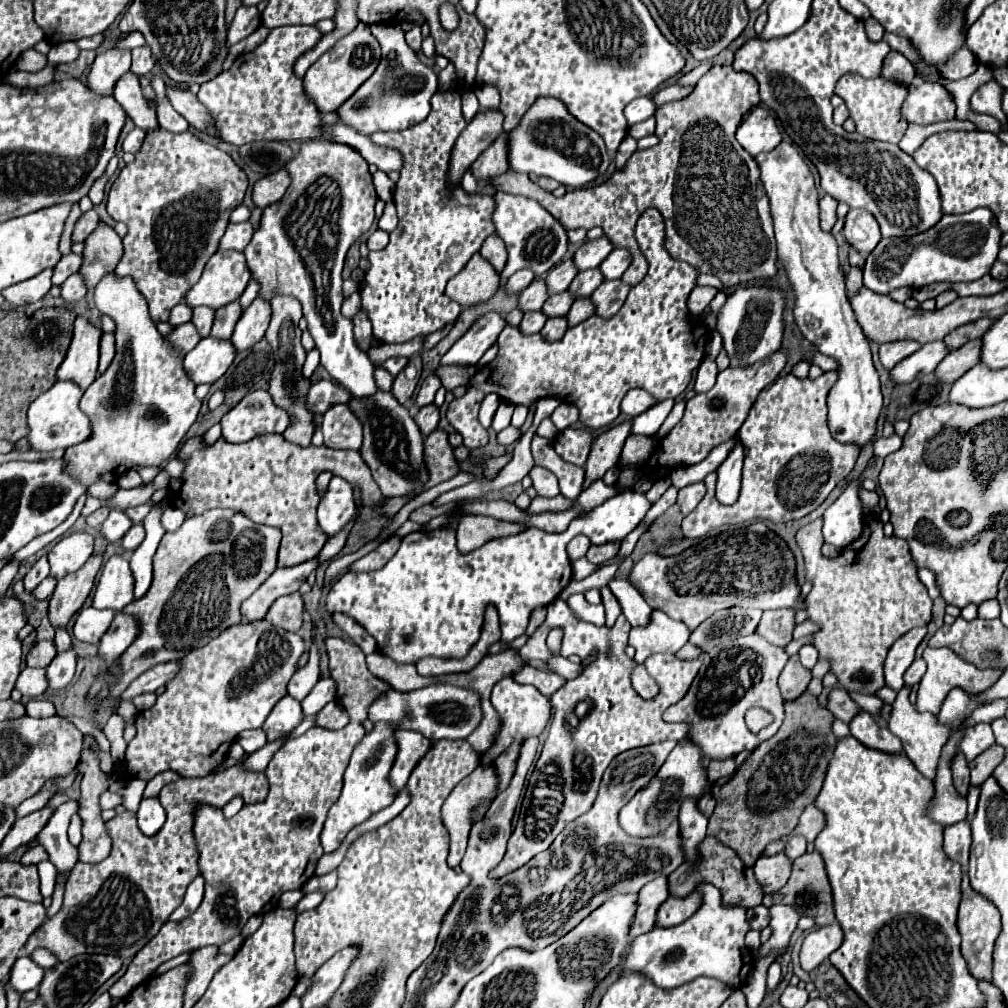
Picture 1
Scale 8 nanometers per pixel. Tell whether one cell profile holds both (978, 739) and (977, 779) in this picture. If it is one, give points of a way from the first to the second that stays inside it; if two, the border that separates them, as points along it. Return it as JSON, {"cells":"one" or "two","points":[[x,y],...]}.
{"cells":"two","points":[[969,762],[972,762],[978,755],[981,755],[986,749],[995,744]]}

